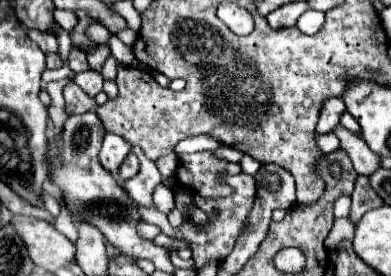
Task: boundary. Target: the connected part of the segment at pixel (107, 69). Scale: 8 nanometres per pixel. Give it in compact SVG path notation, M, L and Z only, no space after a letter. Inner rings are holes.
M112 55L107 58L101 71L104 80L115 81L118 71L118 64L118 61Z

